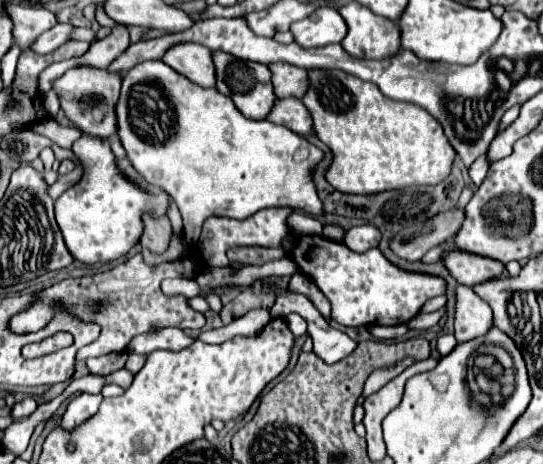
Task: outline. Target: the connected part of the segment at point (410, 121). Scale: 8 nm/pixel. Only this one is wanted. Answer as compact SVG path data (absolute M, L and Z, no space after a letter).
M308 70L308 90L302 96L302 104L312 116L314 134L332 150L332 164L326 170L326 180L332 188L348 194L376 194L392 188L406 188L414 184L434 186L442 182L452 168L456 158L454 148L444 140L444 132L436 118L432 118L424 108L410 102L396 102L386 98L376 84L368 84L342 70Z

